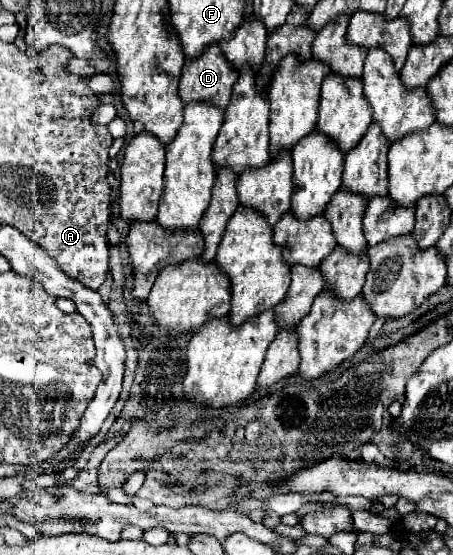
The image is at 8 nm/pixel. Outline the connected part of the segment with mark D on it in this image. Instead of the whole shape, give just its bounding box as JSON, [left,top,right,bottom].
[180,43,238,109]

